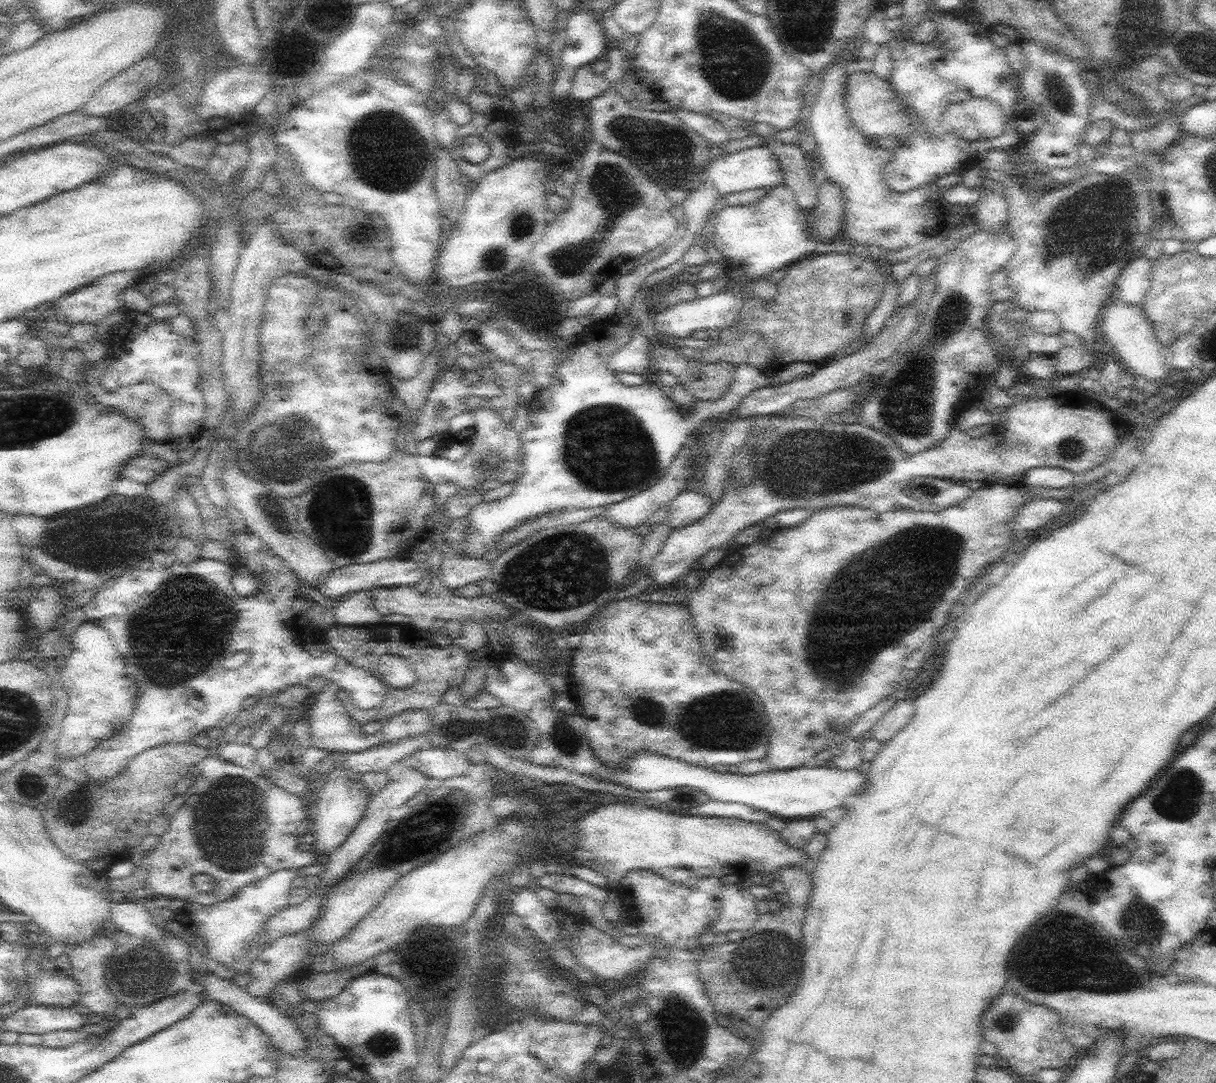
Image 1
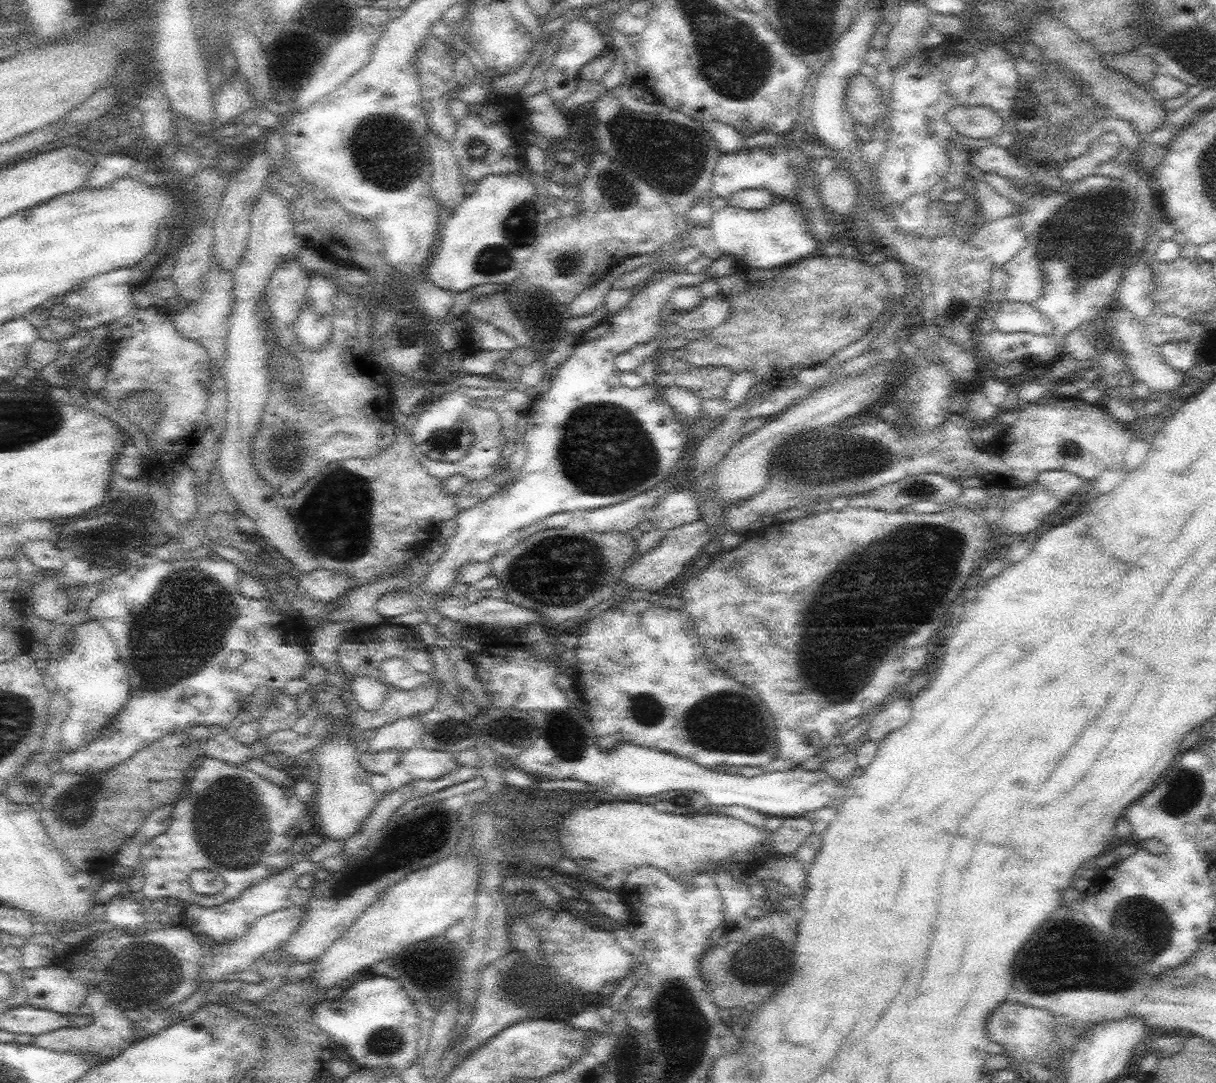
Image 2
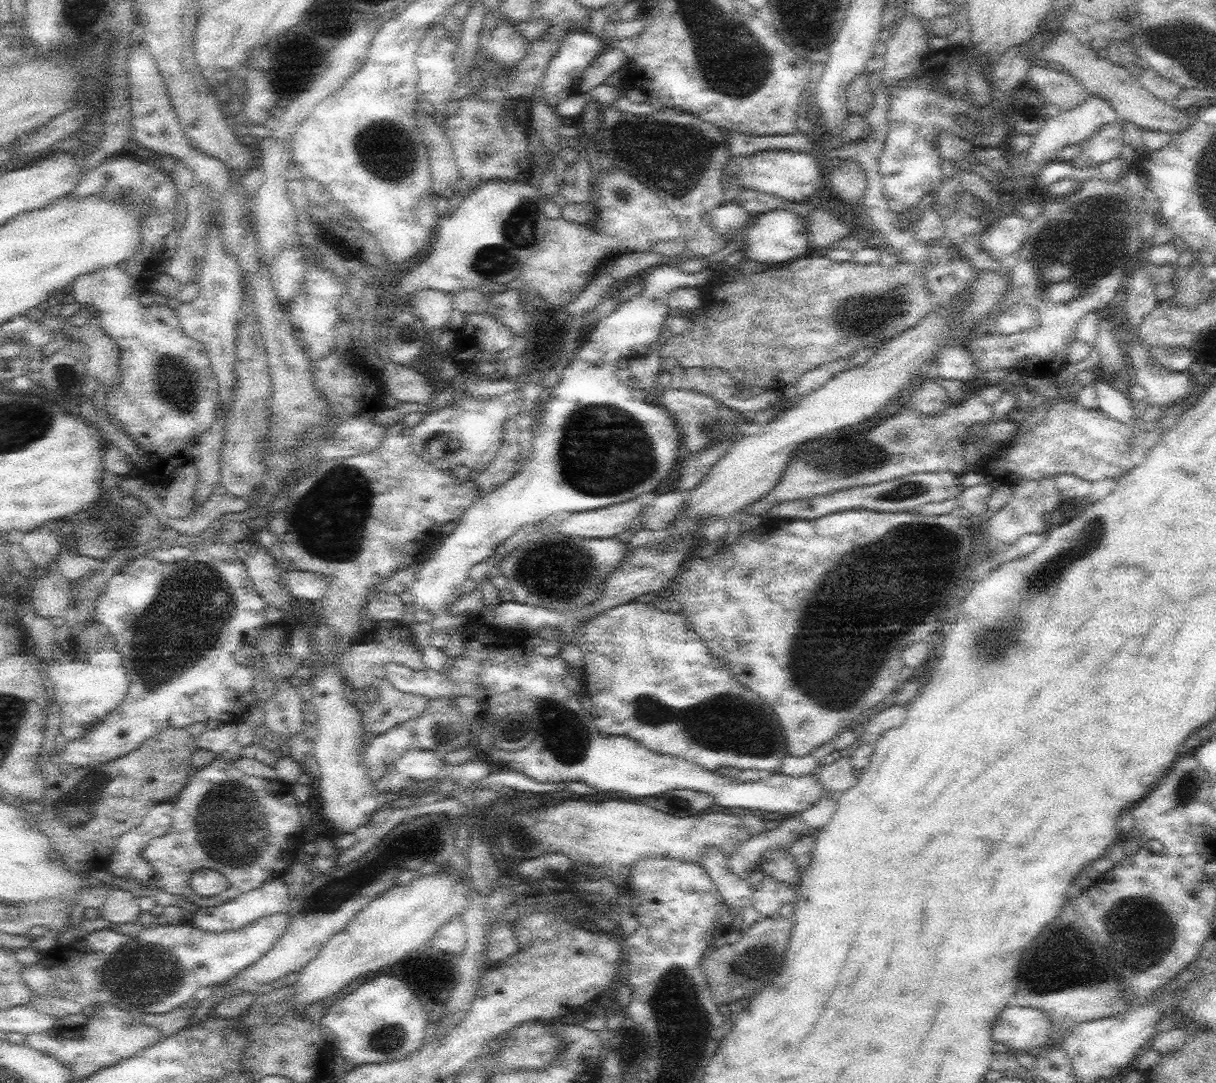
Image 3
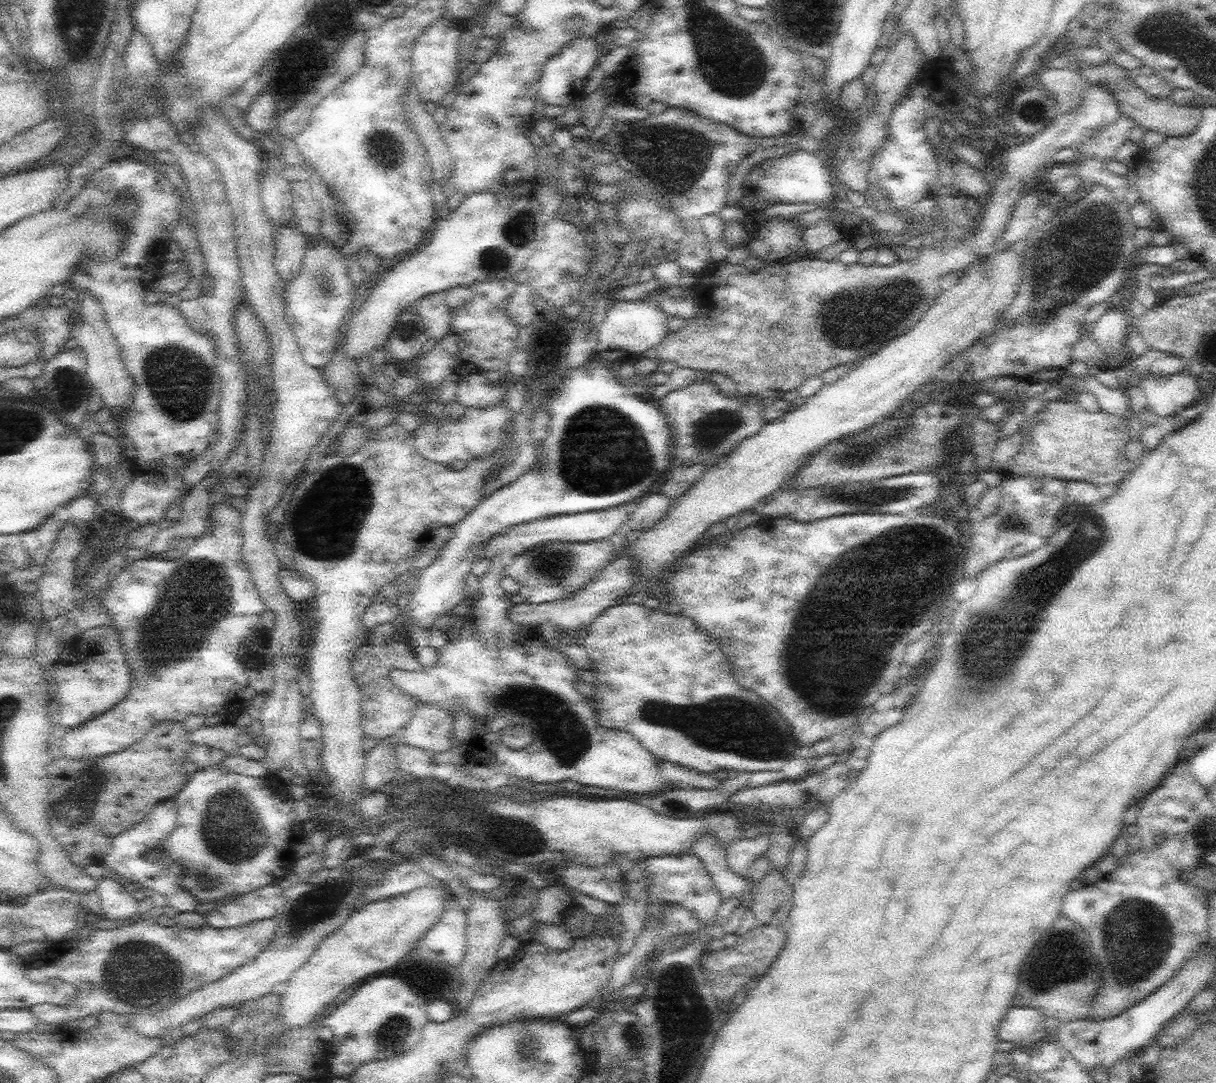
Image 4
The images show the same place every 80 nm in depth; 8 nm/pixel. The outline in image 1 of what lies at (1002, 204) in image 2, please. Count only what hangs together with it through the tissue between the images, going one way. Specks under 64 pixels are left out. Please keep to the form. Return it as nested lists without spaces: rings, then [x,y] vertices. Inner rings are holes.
[[[991,183],[978,188],[981,190],[981,199],[977,202],[973,215],[979,228],[986,232],[995,232],[1007,226],[1008,199]]]

